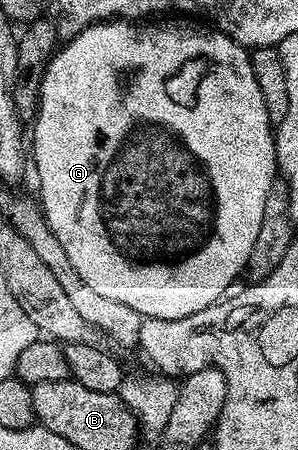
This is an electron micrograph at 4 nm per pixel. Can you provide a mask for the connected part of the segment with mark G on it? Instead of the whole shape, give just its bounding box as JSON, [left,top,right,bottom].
[31,18,279,319]

